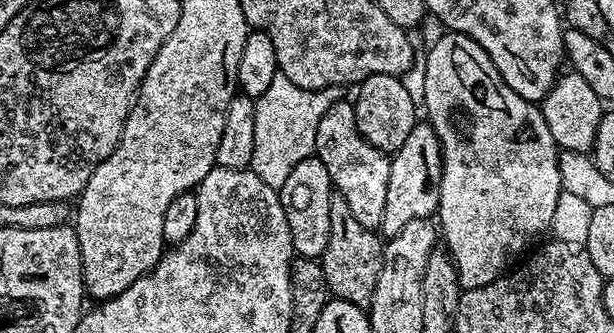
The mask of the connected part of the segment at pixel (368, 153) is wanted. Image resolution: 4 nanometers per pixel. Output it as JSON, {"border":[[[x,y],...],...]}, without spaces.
{"border":[[[347,99],[340,100],[329,107],[329,112],[321,115],[317,123],[317,140],[314,154],[326,166],[326,174],[330,174],[333,189],[350,206],[350,214],[362,222],[362,226],[373,230],[379,229],[382,222],[382,214],[386,210],[386,186],[390,182],[391,159],[385,153],[379,152],[374,146],[370,146],[362,138],[356,121],[356,109]]]}

